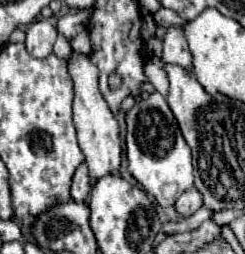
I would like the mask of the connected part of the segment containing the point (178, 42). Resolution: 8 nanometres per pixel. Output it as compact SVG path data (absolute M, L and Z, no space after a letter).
M178 25L168 27L166 35L162 39L162 45L164 45L164 55L162 55L164 63L180 63L182 67L190 69L192 55L190 55L182 27L178 27Z

